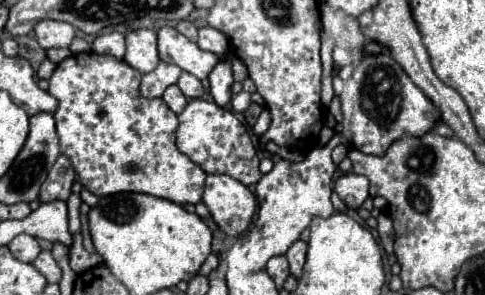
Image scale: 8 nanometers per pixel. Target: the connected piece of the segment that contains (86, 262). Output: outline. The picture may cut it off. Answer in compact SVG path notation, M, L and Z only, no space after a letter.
M76 234L73 238L74 243L70 250L69 257L70 266L77 274L81 274L101 264L102 259L96 252L90 253L83 247L83 238L80 234Z

